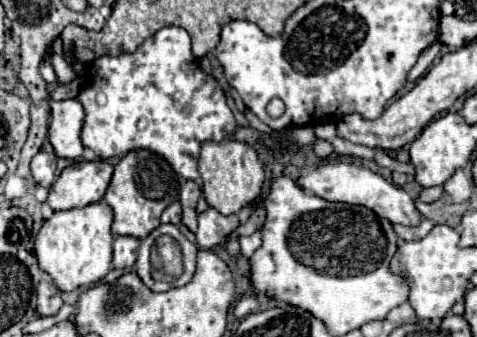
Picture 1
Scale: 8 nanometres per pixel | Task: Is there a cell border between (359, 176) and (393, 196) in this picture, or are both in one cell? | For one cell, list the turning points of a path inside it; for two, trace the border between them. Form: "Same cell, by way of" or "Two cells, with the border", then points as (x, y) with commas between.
Same cell, by way of (372, 182)

